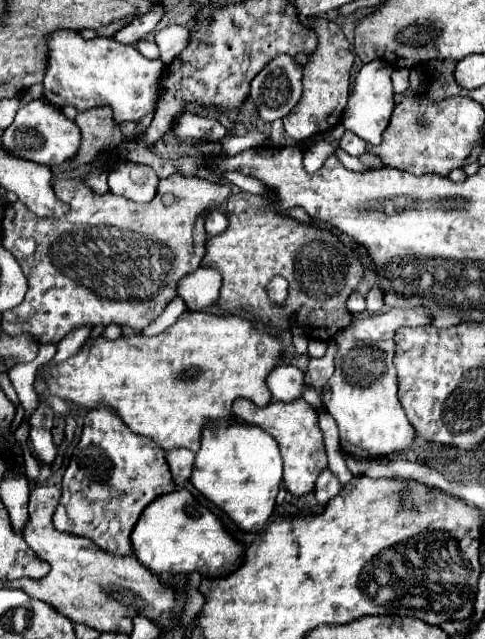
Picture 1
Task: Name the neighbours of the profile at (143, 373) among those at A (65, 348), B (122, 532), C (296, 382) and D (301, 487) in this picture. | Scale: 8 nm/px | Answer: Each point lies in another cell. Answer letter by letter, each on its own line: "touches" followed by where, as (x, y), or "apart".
A: touches (73, 355)
B: touches (127, 426)
C: touches (265, 380)
D: touches (249, 400)

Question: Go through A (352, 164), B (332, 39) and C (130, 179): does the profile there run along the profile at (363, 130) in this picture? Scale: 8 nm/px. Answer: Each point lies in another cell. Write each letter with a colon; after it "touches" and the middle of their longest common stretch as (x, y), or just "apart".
A: apart
B: touches (347, 99)
C: apart

